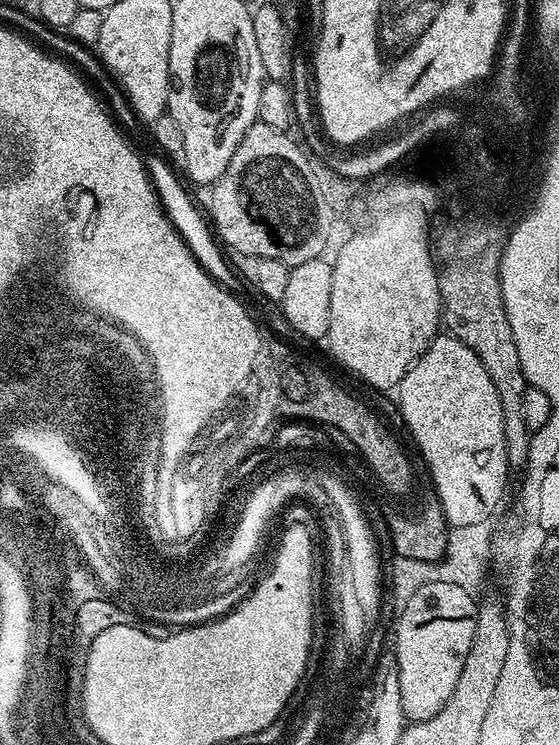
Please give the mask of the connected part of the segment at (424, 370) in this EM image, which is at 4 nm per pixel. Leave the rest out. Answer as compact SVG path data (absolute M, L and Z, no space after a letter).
M437 335L412 364L412 369L400 379L399 392L400 416L417 450L428 463L428 472L436 487L434 496L444 511L444 520L451 527L460 527L489 519L504 496L510 469L506 458L502 402L498 402L498 390L494 390L494 382L490 382L490 374L486 374L486 366L482 366L478 354L457 336Z

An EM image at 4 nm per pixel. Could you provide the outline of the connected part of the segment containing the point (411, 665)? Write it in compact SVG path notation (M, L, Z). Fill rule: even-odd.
M431 582L422 586L399 613L394 651L405 721L434 718L446 706L450 694L454 694L454 686L458 686L462 666L474 642L477 607L474 596L461 586Z

